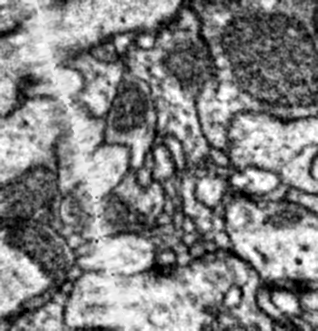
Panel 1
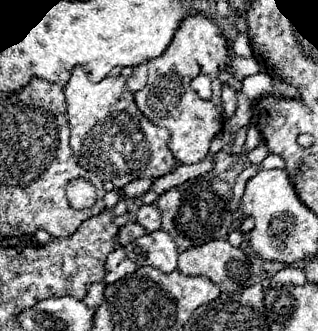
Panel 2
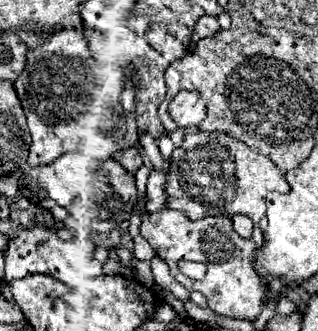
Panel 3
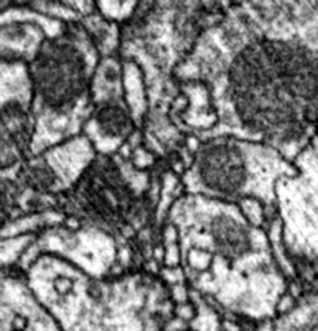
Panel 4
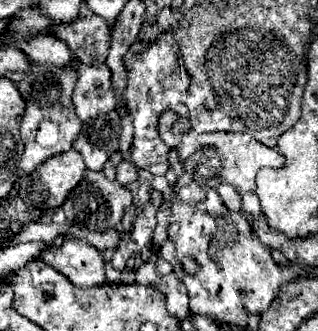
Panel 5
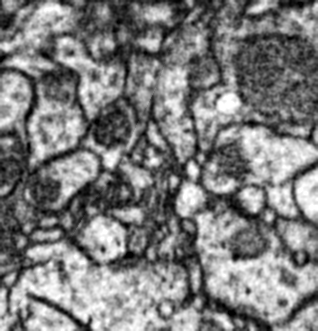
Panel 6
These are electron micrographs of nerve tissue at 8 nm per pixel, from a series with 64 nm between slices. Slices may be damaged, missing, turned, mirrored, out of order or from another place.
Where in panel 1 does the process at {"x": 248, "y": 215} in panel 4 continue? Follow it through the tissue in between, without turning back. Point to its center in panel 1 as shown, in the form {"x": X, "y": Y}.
{"x": 249, "y": 181}

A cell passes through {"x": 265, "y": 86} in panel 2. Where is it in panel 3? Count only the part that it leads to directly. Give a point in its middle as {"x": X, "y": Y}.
{"x": 164, "y": 313}

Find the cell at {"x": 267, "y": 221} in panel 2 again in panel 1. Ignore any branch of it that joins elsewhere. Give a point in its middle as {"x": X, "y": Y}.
{"x": 129, "y": 253}

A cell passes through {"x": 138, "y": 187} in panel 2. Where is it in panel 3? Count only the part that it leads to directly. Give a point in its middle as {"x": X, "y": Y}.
{"x": 157, "y": 199}

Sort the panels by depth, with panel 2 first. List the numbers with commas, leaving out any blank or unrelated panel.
2, 3, 4, 5, 6, 1

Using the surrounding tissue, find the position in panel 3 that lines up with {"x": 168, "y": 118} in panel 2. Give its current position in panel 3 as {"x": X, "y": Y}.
{"x": 193, "y": 231}

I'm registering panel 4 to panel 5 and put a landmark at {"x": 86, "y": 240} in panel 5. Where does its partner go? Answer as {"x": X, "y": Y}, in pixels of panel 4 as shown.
{"x": 105, "y": 229}

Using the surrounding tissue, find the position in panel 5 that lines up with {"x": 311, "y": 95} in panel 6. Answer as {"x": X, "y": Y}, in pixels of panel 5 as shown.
{"x": 284, "y": 100}

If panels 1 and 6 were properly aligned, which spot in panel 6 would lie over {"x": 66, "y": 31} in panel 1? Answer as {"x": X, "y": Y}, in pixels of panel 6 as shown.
{"x": 76, "y": 27}

